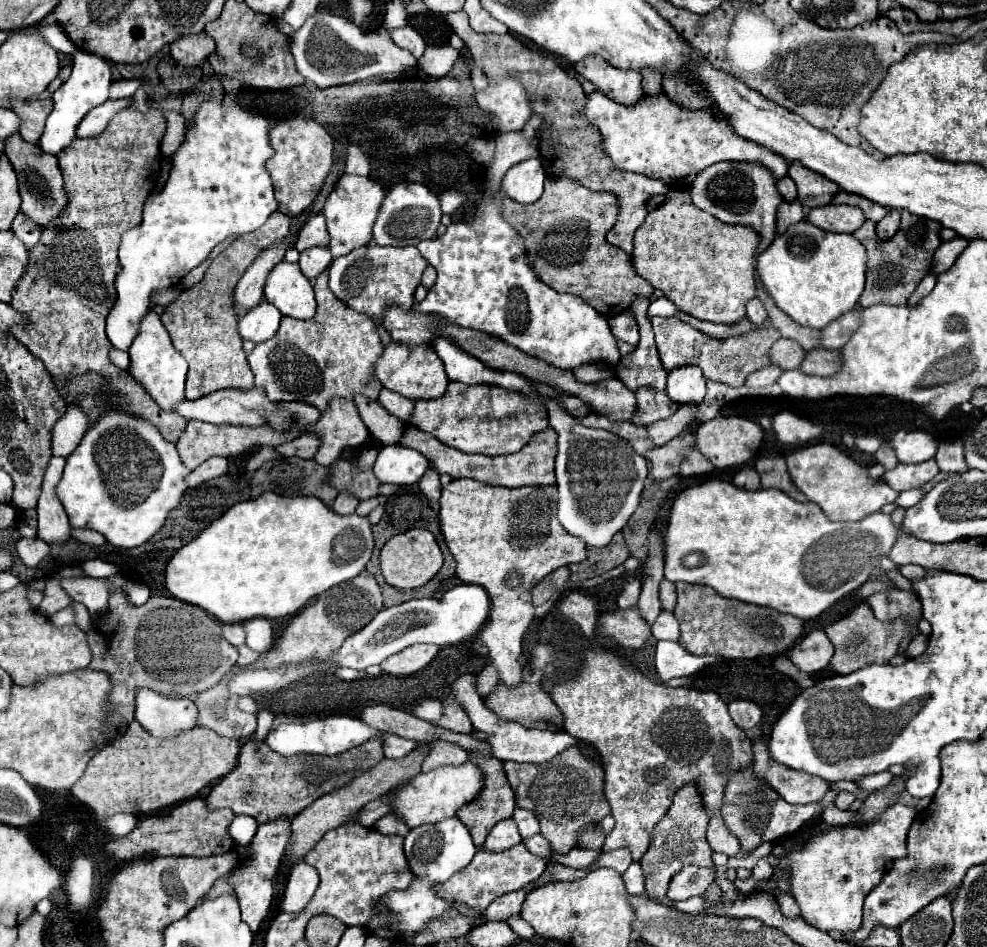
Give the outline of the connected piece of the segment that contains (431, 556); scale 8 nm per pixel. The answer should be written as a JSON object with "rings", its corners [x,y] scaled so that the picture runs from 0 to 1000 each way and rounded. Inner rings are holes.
{"rings":[[[417,558],[413,562],[407,562],[407,564],[395,568],[385,585],[385,598],[387,598],[387,606],[389,606],[391,615],[395,619],[401,619],[407,623],[430,619],[448,600],[448,593],[450,593],[450,589],[442,574],[442,568],[438,566],[438,562],[428,560],[428,558]]]}

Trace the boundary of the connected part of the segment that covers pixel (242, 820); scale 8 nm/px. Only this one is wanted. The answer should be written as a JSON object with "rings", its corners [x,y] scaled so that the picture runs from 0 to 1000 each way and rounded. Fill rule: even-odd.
{"rings":[[[239,862],[237,868],[233,870],[231,879],[233,879],[239,893],[251,893],[255,889],[255,883],[259,881],[259,874],[261,874],[259,864],[255,864],[255,862]]]}

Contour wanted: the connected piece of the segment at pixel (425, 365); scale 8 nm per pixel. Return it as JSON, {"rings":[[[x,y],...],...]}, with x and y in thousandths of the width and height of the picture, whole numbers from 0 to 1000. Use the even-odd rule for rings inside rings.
{"rings":[[[395,359],[387,372],[387,376],[383,378],[383,382],[379,384],[379,393],[381,399],[385,401],[385,405],[397,414],[407,416],[409,420],[415,422],[438,422],[438,420],[446,420],[452,414],[454,408],[454,397],[450,391],[450,382],[444,378],[444,374],[440,372],[438,363],[426,363],[426,365],[411,365],[409,361],[399,361]]]}

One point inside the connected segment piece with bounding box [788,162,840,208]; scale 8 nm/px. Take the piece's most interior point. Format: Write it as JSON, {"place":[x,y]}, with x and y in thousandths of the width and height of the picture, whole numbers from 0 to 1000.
{"place":[825,200]}

